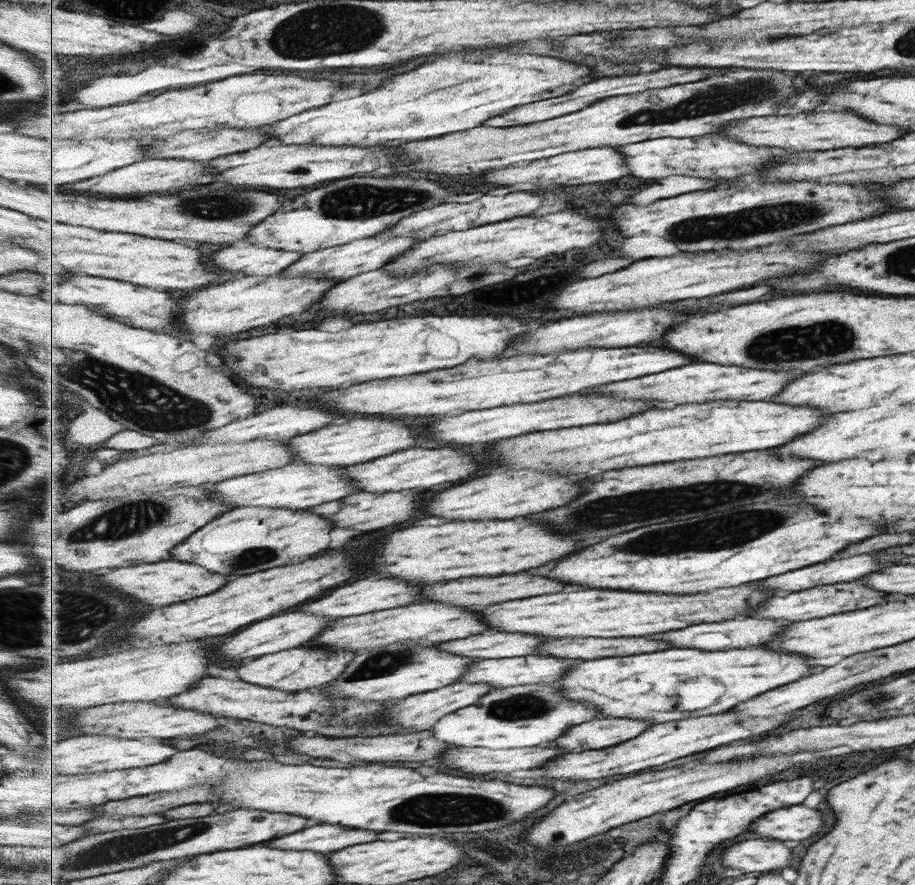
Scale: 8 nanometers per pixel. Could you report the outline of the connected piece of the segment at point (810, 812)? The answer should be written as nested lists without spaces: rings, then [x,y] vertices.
[[[793,806],[771,812],[753,828],[763,838],[777,838],[777,840],[807,840],[815,832],[819,832],[825,824],[825,816],[807,806]]]

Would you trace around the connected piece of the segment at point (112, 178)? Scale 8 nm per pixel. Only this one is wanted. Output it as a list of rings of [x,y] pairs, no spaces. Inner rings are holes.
[[[146,158],[141,162],[123,166],[119,170],[107,172],[103,176],[95,176],[89,180],[63,185],[59,188],[64,191],[71,191],[79,194],[93,195],[95,198],[120,199],[121,197],[139,197],[139,194],[146,195],[151,192],[165,192],[171,188],[181,186],[197,186],[202,184],[201,180],[210,180],[211,173],[207,169],[207,163],[202,160],[179,159],[179,158]]]

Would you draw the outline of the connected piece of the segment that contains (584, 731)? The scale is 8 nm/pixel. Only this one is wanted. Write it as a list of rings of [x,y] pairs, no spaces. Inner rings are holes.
[[[605,718],[605,720],[593,720],[575,726],[565,736],[557,740],[561,748],[567,752],[585,752],[585,750],[599,750],[610,748],[615,744],[621,744],[625,740],[635,738],[637,734],[643,734],[649,730],[653,722],[647,720],[633,720],[633,718]]]

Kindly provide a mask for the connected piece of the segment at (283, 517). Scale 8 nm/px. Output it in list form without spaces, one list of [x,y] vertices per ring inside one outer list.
[[[237,507],[223,514],[191,536],[173,556],[201,564],[211,572],[245,576],[275,566],[285,566],[297,556],[313,556],[329,548],[333,522],[305,510],[273,507]]]

